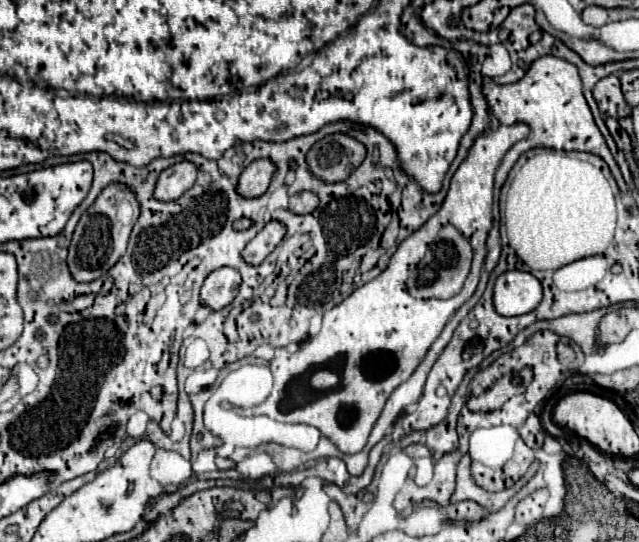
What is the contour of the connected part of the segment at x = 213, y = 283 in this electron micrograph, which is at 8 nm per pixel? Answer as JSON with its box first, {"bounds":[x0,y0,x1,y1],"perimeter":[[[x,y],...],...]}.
{"bounds":[200,268,240,310],"perimeter":[[[218,268],[214,270],[206,280],[204,286],[200,290],[202,302],[206,306],[210,306],[212,310],[220,310],[224,306],[228,306],[240,288],[240,272],[234,268]]]}

